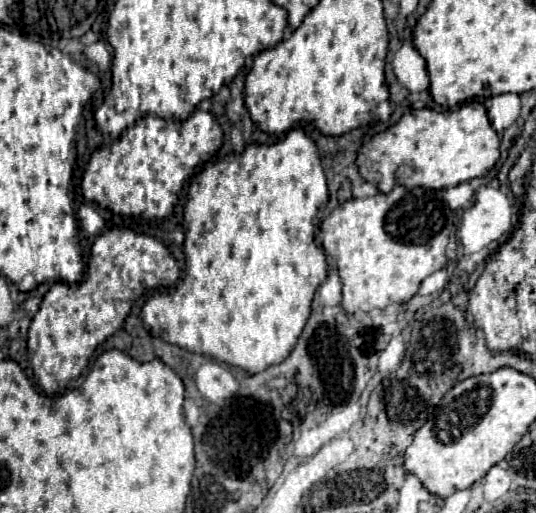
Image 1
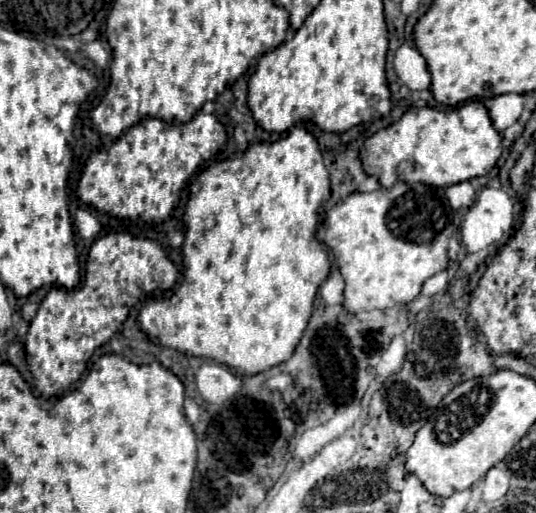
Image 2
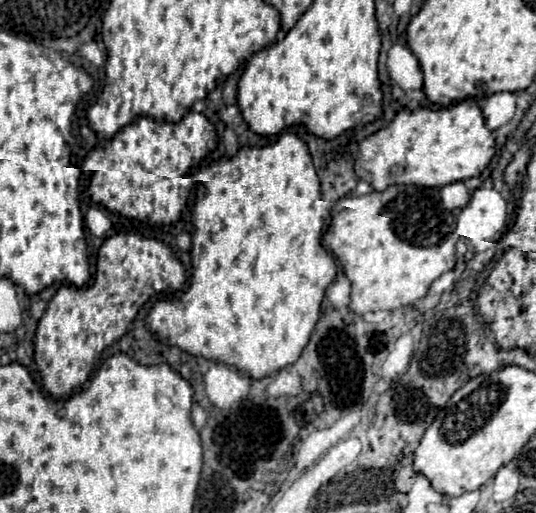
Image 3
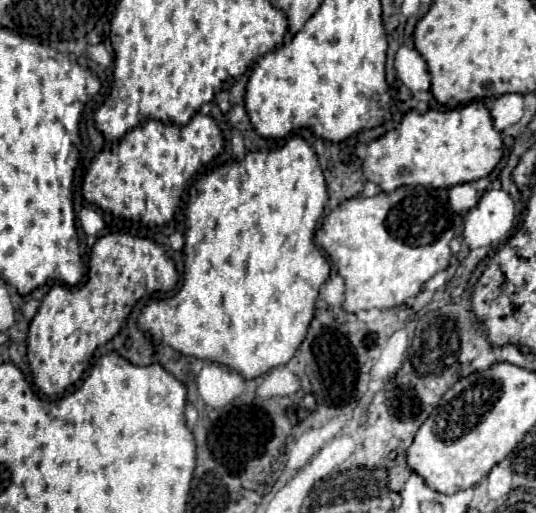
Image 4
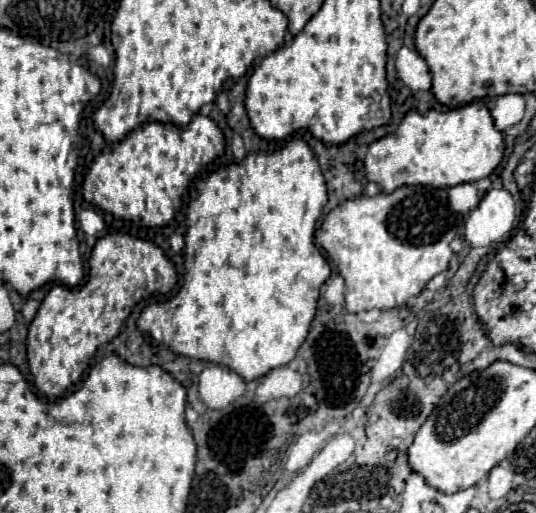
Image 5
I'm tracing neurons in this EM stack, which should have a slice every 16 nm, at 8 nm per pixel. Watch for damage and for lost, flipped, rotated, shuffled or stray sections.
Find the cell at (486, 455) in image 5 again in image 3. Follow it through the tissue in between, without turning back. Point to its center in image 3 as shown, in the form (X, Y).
(485, 424)

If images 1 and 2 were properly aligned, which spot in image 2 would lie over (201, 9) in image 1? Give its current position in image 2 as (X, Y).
(204, 12)

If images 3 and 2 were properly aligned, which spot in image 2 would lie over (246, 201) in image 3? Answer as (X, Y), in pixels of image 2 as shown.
(241, 196)

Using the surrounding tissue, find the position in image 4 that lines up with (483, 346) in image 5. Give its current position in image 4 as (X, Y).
(483, 346)

